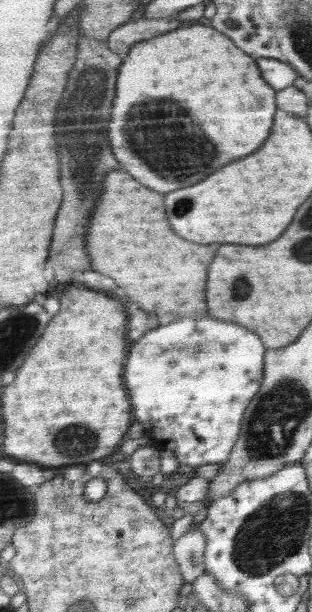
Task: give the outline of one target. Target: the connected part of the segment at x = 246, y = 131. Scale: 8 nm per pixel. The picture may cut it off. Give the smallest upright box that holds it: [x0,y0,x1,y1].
[112,23,274,194]

